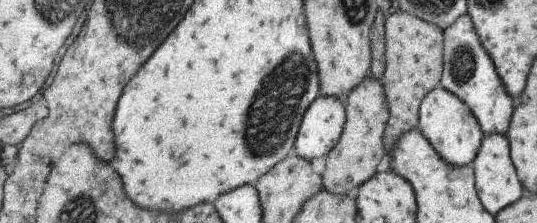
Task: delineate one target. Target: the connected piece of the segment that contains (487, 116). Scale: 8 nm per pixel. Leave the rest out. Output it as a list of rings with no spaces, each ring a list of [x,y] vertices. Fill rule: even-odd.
[[[468,16],[456,18],[448,28],[442,30],[442,36],[443,66],[439,85],[464,102],[483,134],[504,135],[512,116],[514,102],[510,102],[510,98],[504,94],[504,88],[500,86],[500,80],[492,70],[492,64],[488,62],[488,56],[484,52],[476,54],[472,50],[472,42],[476,42],[476,36],[472,34],[472,24]]]

